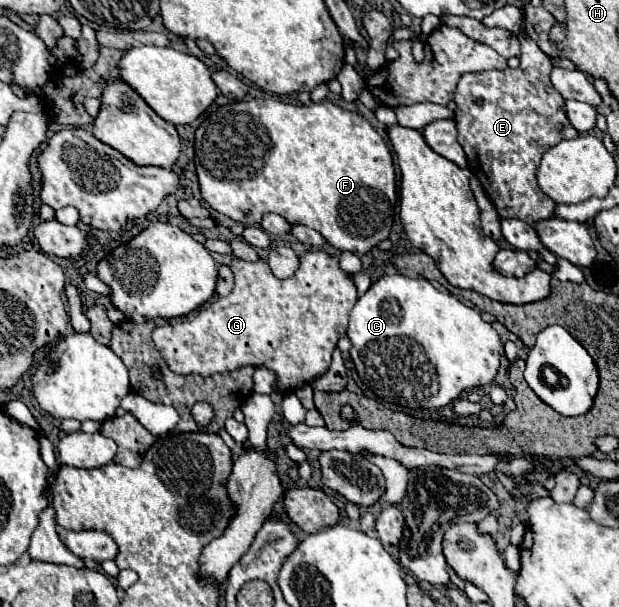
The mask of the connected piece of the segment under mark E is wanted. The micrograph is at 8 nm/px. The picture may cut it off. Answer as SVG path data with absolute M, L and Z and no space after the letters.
M518 35L522 41L520 67L518 69L502 69L502 71L482 71L482 73L464 73L456 85L456 111L454 121L458 125L458 143L464 147L468 157L470 171L480 179L486 195L492 199L500 217L520 219L524 223L536 223L540 219L548 219L554 215L556 203L540 189L536 171L540 165L540 157L546 149L554 147L564 139L576 139L580 133L570 125L564 111L564 97L554 89L550 81L552 63L546 53L526 35Z

